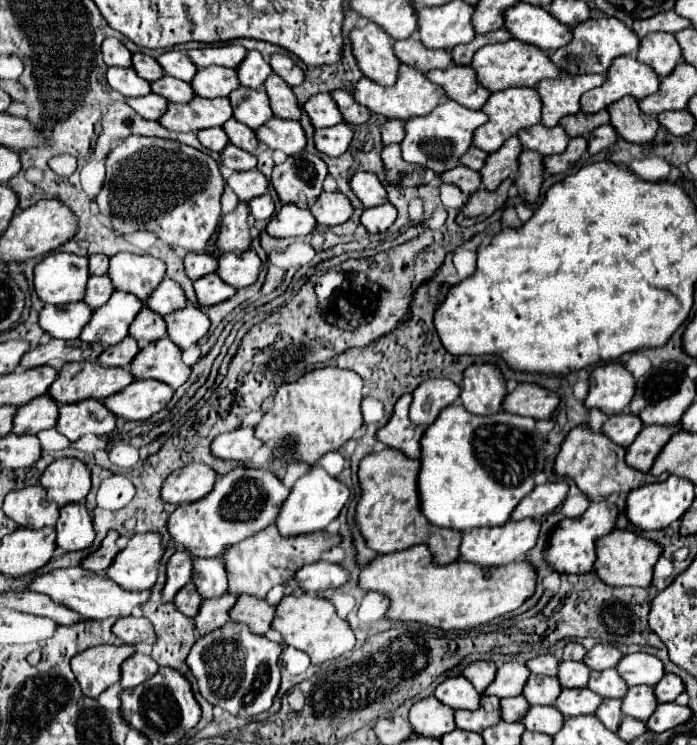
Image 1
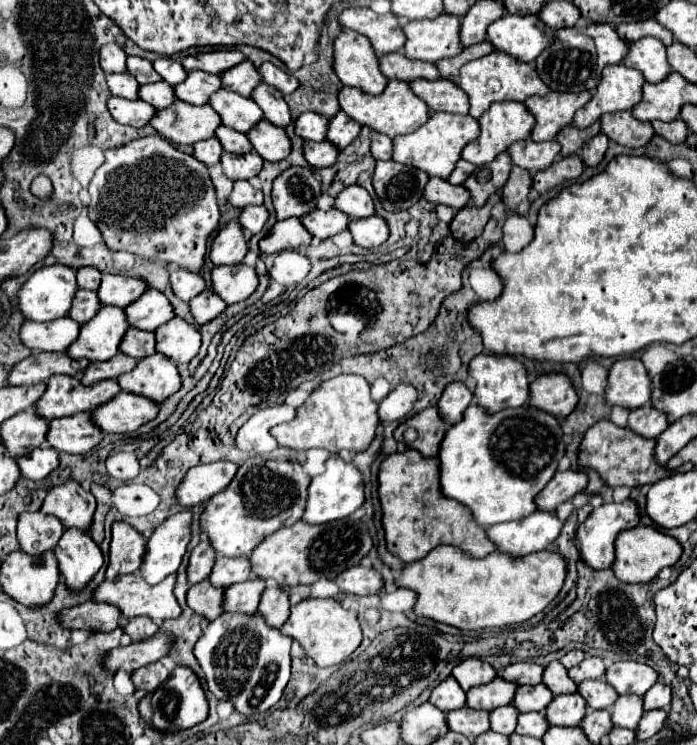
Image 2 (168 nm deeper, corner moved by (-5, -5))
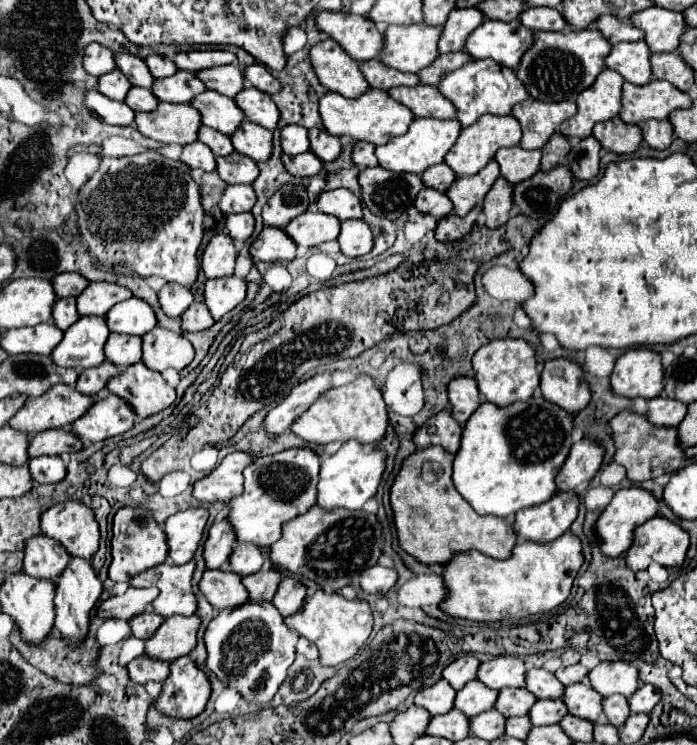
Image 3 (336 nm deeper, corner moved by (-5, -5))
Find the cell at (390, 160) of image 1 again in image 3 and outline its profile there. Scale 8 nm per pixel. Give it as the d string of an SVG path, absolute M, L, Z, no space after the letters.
M382 166L364 168L358 176L364 204L376 214L396 220L414 206L424 182L416 174L396 174Z

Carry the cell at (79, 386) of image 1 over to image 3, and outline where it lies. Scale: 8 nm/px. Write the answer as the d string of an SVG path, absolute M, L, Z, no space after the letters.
M56 384L56 388L50 388L44 396L28 400L8 424L26 434L64 428L84 416L94 402L96 396L80 394L68 384Z

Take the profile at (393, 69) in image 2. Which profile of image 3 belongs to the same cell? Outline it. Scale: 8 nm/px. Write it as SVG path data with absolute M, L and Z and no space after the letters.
M368 60L360 64L360 70L364 72L364 78L372 88L390 90L394 86L418 86L420 78L418 74L400 72L396 68L390 68L386 64L380 64L380 60Z

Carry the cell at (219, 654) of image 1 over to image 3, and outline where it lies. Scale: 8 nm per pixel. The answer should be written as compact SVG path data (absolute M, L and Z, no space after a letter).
M272 602L268 604L242 604L240 608L224 610L206 628L204 634L204 644L206 644L206 668L216 674L216 678L228 686L240 692L240 696L250 702L250 704L260 704L260 706L270 706L272 698L276 696L280 684L286 680L286 672L290 664L294 662L294 646L298 640L298 632L292 632L286 628L284 618L276 612Z

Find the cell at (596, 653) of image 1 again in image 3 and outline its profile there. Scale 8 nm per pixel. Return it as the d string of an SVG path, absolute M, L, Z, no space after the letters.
M574 664L574 666L568 666L568 668L560 668L556 670L556 678L562 682L562 684L576 684L576 682L584 682L586 676L588 676L588 668L582 666L582 664Z

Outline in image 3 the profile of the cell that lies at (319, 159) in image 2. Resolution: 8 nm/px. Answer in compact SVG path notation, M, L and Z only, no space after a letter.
M304 152L298 156L282 154L282 162L284 162L286 170L294 176L314 176L324 168L322 160L318 160L318 156L314 152Z

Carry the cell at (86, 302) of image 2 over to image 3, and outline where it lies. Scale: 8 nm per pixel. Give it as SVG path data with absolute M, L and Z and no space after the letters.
M60 298L56 300L56 312L52 312L52 318L54 318L54 324L62 330L66 330L70 324L74 324L80 314L76 310L76 298Z

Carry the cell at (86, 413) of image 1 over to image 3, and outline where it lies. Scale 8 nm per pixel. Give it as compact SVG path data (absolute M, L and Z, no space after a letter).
M52 428L48 432L40 432L32 436L28 454L30 456L42 456L42 454L72 454L80 452L84 448L82 440L68 428Z

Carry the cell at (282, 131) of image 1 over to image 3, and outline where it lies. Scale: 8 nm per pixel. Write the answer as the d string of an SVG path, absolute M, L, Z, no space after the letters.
M244 120L230 138L236 152L250 156L256 162L266 162L272 156L272 132L260 124Z

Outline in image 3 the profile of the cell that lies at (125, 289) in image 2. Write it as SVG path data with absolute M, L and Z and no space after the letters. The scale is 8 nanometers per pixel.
M92 282L78 298L80 316L104 316L122 300L128 300L132 292L126 286L112 282Z

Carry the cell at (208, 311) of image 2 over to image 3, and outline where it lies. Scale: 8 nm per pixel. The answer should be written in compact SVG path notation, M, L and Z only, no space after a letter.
M194 302L186 312L184 312L184 320L182 320L182 330L186 332L200 332L206 330L214 324L212 314L208 312L204 302Z

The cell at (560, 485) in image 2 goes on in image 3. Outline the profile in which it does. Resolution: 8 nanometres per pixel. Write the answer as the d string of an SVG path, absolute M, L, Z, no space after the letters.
M582 440L572 446L564 466L556 476L558 492L572 492L582 482L590 482L600 470L604 450L590 440Z

